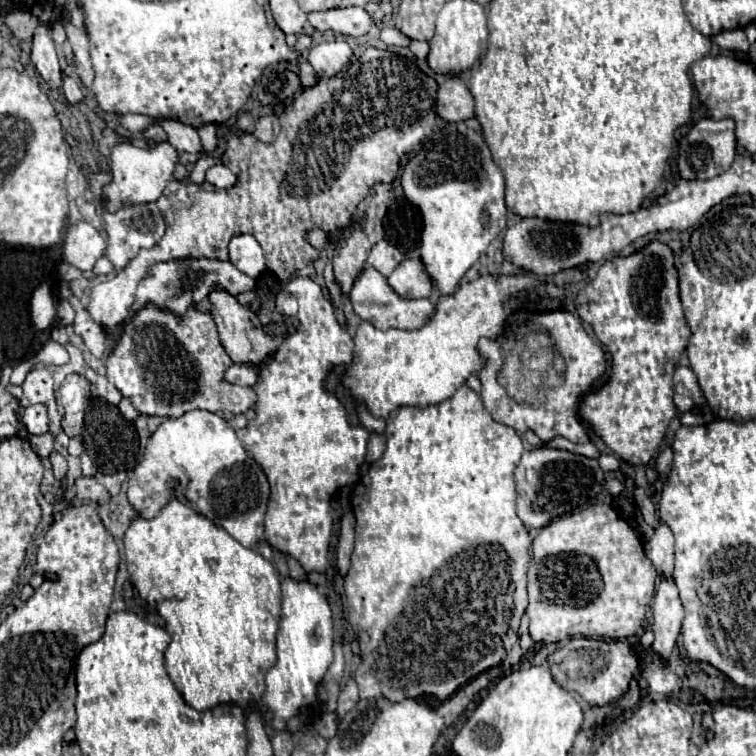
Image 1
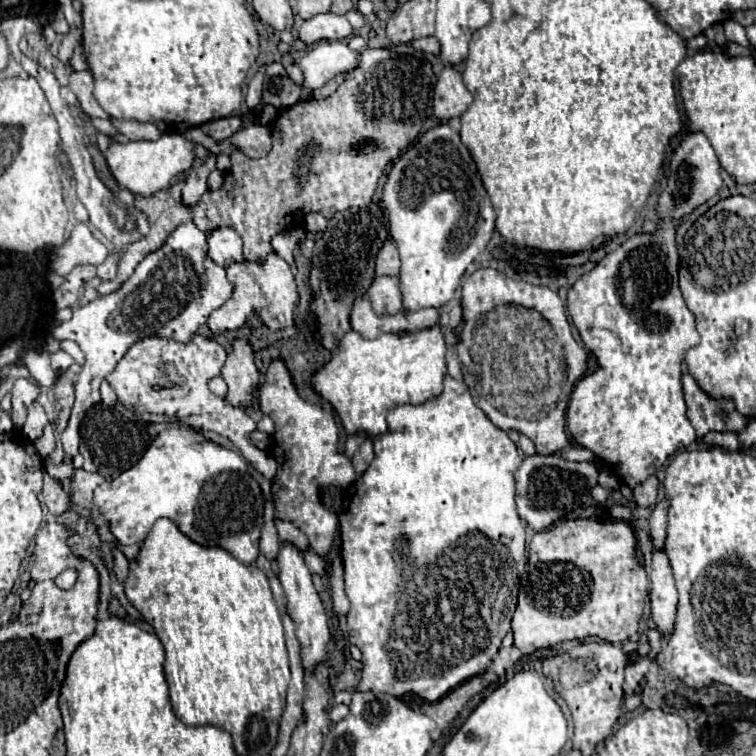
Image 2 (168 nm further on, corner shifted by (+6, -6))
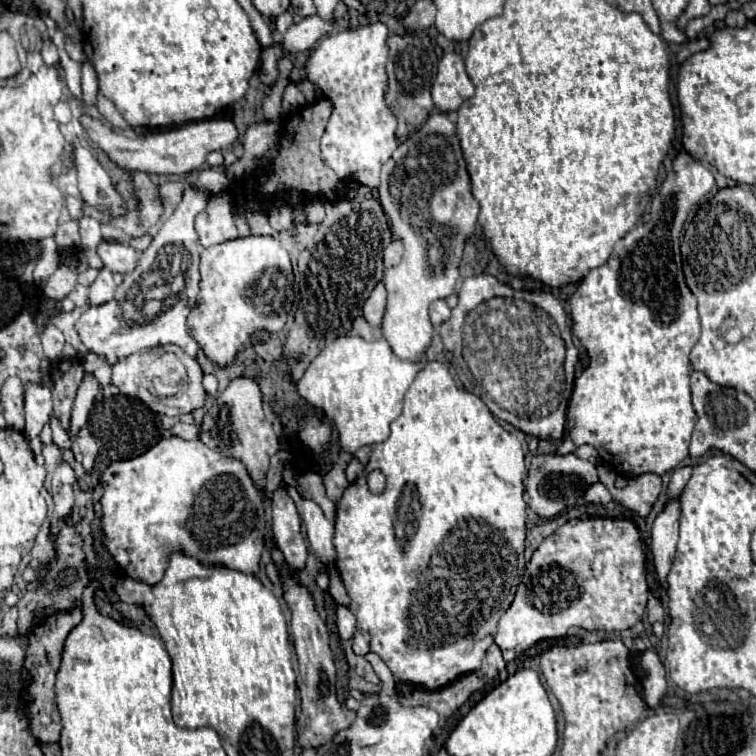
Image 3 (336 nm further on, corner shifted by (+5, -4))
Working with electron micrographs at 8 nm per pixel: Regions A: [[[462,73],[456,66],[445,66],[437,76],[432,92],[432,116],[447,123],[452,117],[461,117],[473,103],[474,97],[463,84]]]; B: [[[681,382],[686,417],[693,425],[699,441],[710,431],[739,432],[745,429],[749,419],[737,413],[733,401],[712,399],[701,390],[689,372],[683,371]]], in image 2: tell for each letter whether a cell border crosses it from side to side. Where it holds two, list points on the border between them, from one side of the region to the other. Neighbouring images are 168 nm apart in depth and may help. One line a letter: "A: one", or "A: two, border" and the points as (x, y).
A: one
B: one

